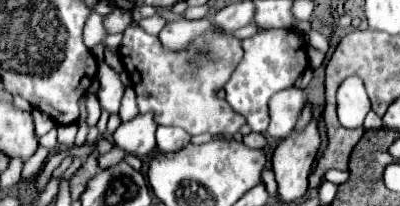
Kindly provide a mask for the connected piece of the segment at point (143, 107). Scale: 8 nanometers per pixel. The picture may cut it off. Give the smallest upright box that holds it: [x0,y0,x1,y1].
[119,23,245,135]

